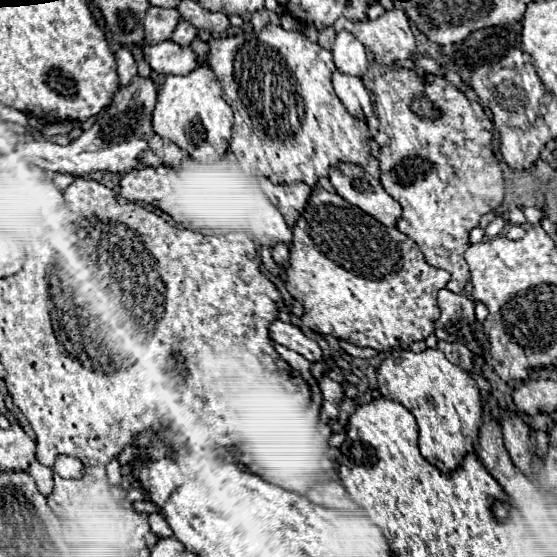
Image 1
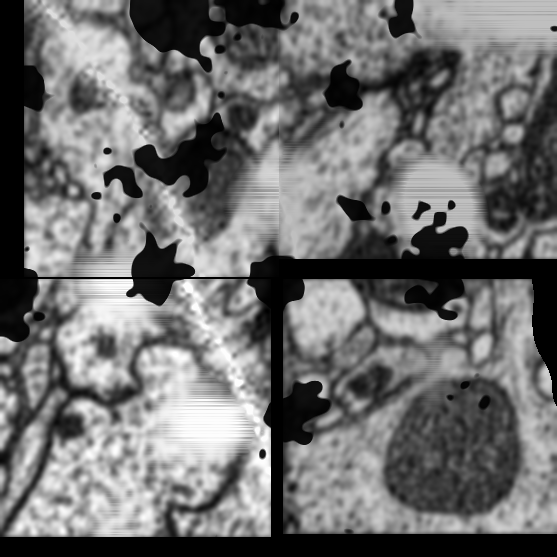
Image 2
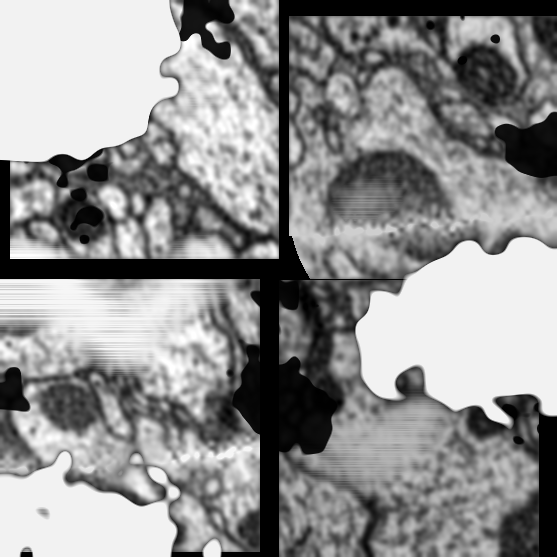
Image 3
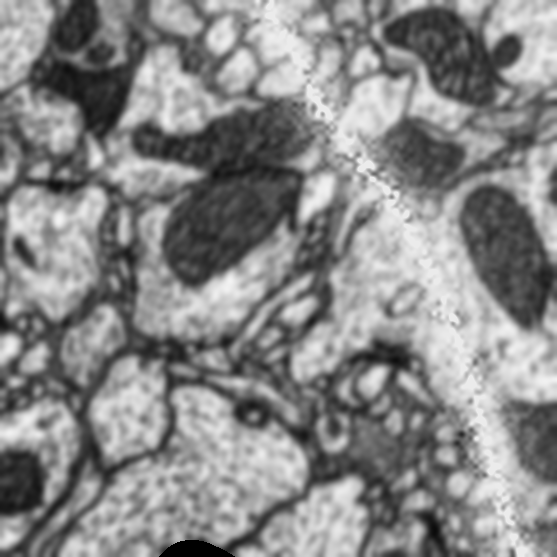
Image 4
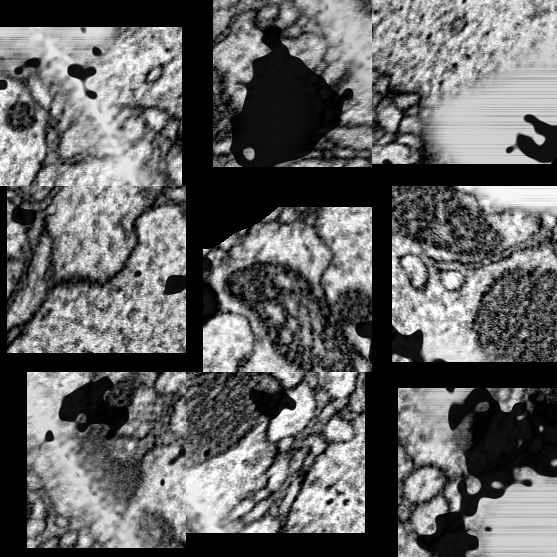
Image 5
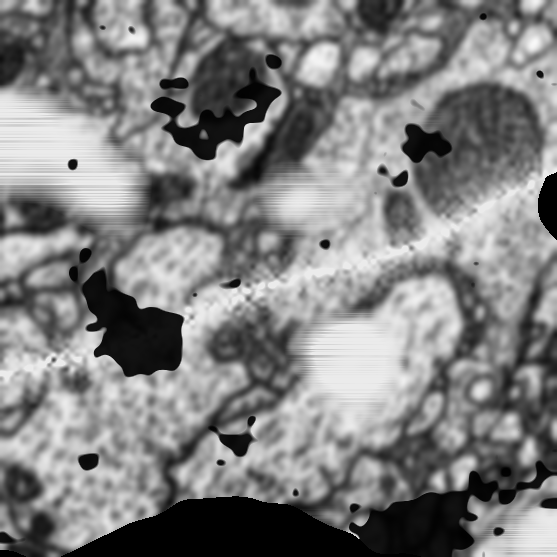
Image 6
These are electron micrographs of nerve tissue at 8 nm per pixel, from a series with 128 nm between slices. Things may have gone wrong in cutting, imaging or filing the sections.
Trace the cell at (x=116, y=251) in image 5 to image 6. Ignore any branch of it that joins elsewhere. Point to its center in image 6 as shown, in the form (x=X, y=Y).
(x=153, y=277)

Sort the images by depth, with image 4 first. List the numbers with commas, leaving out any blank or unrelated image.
4, 5, 2, 1, 6, 3

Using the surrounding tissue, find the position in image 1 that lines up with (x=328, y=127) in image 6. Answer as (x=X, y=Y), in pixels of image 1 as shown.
(x=251, y=263)

